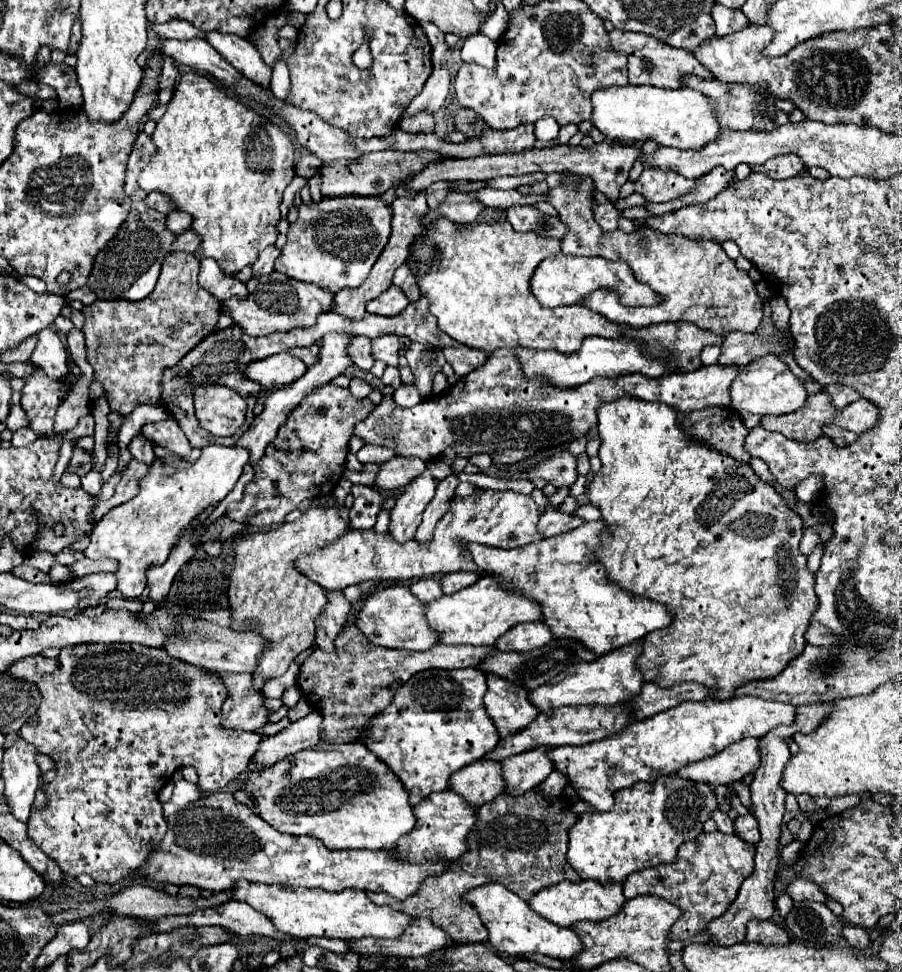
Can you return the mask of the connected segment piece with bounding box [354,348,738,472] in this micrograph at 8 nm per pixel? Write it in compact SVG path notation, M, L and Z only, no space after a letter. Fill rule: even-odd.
M500 348L490 354L490 358L486 360L484 366L480 366L474 372L470 372L468 376L460 378L446 394L438 396L438 400L428 398L412 408L402 408L394 402L392 396L384 396L382 402L376 406L376 410L366 420L362 420L354 426L354 434L360 436L366 444L386 446L386 448L392 448L398 456L418 456L424 462L440 458L444 454L444 450L450 446L454 446L456 456L462 456L462 458L470 458L474 454L484 452L484 454L492 456L494 466L508 472L512 464L524 462L544 448L568 446L572 440L586 436L598 424L598 404L600 402L614 402L616 398L632 396L632 398L646 400L646 402L664 402L666 406L670 406L682 414L702 410L708 406L730 406L728 390L730 390L730 384L736 378L736 374L738 374L738 368L734 368L734 366L726 368L720 364L712 364L712 366L702 366L696 372L664 374L660 378L648 378L642 374L626 374L622 378L620 376L616 376L616 378L598 376L586 384L580 384L580 386L568 390L568 388L556 388L554 384L550 384L544 378L528 380L520 368L518 356L510 348Z

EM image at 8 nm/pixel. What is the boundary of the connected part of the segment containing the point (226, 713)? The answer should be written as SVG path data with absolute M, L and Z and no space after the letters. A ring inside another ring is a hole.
M222 672L210 674L218 676L228 692L228 698L222 704L222 720L220 720L224 728L252 732L266 724L270 716L264 708L266 696L252 688L250 674L222 674Z

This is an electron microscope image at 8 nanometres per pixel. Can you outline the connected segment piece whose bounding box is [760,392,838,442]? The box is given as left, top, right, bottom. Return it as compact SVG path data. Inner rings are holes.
M824 392L806 398L806 404L790 414L762 416L760 426L770 432L780 432L796 442L812 442L822 436L822 424L830 424L838 410L828 402Z

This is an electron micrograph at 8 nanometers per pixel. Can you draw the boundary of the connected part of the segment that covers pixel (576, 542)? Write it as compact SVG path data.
M600 520L598 522L584 522L582 526L570 530L562 536L544 538L544 542L534 542L534 544L522 546L522 548L504 550L504 548L492 548L492 546L484 546L484 544L472 544L466 548L468 548L468 552L472 552L474 564L484 574L494 578L506 590L520 592L520 594L524 594L524 596L528 596L540 604L544 622L548 624L554 638L576 640L586 650L590 650L592 654L602 656L610 650L626 646L628 642L640 640L642 636L646 636L652 630L666 628L672 620L668 610L664 610L664 606L660 606L658 602L652 602L652 600L646 600L640 596L628 596L628 592L622 592L616 584L610 584L606 580L604 568L600 568L600 562L594 560L594 550L600 542L602 528L604 526Z

